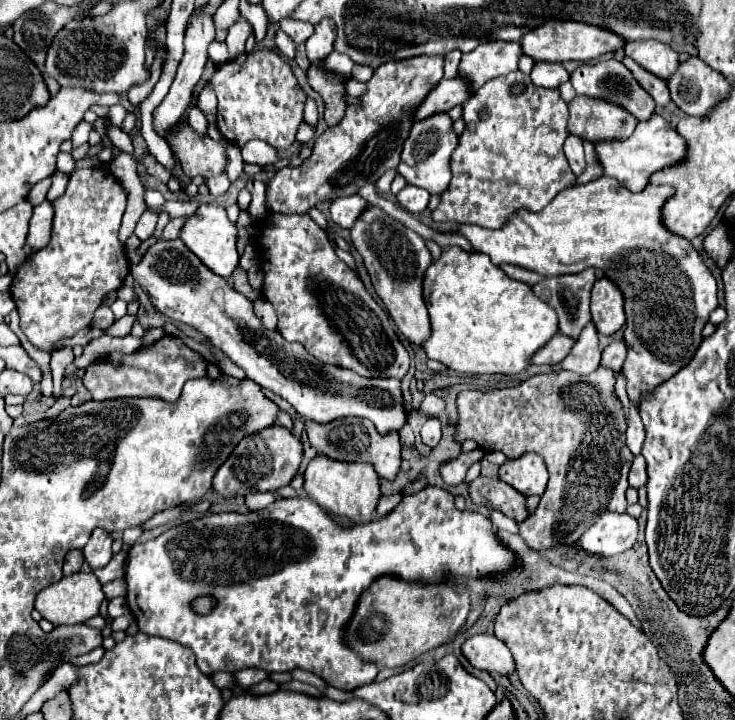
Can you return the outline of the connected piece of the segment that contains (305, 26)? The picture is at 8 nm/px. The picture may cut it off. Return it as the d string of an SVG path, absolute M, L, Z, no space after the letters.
M281 19L279 27L293 39L295 45L301 45L307 41L307 37L313 33L313 25L305 21L295 21L295 19Z

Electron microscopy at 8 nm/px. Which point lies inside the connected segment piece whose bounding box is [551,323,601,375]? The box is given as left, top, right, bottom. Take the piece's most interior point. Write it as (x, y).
(584, 358)

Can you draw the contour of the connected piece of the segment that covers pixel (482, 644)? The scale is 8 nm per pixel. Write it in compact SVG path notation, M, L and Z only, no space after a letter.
M473 635L463 643L463 655L475 669L483 669L487 673L513 675L515 661L509 647L493 635Z

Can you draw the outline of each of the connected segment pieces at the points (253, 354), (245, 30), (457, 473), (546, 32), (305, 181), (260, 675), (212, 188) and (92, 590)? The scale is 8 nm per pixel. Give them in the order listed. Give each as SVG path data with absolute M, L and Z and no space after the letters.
M181 239L153 243L143 259L131 267L135 281L143 285L153 307L171 319L187 323L201 331L217 349L237 363L251 381L271 389L289 401L303 417L329 423L339 417L365 417L385 435L401 431L407 423L399 379L363 379L349 369L327 365L311 357L301 343L287 343L277 331L267 331L253 313L253 303L237 293L227 279L209 271Z
M239 15L239 19L229 27L229 35L227 35L227 47L231 57L245 53L245 41L251 35L251 23Z
M477 447L469 453L461 453L459 457L443 463L439 467L439 473L441 473L441 479L447 483L447 485L459 485L463 479L465 479L465 473L467 469L475 463L475 461L481 461L483 459L483 451Z
M547 21L545 25L537 25L537 29L529 31L527 37L521 37L519 41L523 55L531 57L535 63L537 61L589 61L597 59L599 55L605 55L609 51L615 51L623 47L623 39L619 39L615 33L587 25L587 23L577 23L577 21Z
M411 57L405 61L387 61L379 65L373 77L367 81L367 93L361 97L361 105L347 107L343 121L331 129L327 129L321 137L315 139L313 155L303 161L301 167L283 167L267 181L267 197L265 207L269 213L307 213L319 201L331 201L335 197L353 195L361 185L375 183L387 169L397 169L399 155L403 149L403 141L407 139L413 127L413 113L425 95L443 79L443 57Z
M243 669L243 671L235 673L235 679L243 689L249 689L251 685L261 683L263 679L269 679L269 673L261 671L261 669Z
M221 173L221 177L211 177L209 181L207 181L207 187L209 187L209 193L213 195L213 197L221 197L227 189L229 189L229 179L227 179L227 175L225 173Z
M73 573L69 577L63 577L61 581L45 587L45 591L39 591L35 597L35 609L41 613L43 619L57 625L73 625L83 623L99 613L99 605L105 599L105 593L101 591L101 583L93 573Z

